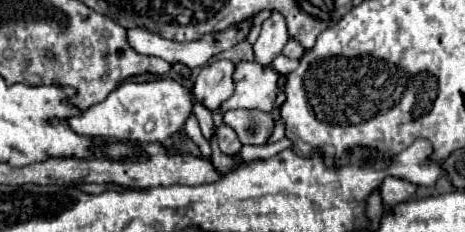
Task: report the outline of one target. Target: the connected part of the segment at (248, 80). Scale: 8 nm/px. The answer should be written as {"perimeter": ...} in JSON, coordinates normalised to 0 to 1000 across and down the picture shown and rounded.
{"perimeter":[[[518,263],[505,289],[501,409],[475,444],[475,487],[497,470],[557,470],[583,478],[596,401],[596,341],[600,315],[583,297],[566,297],[548,280],[548,263]]]}

